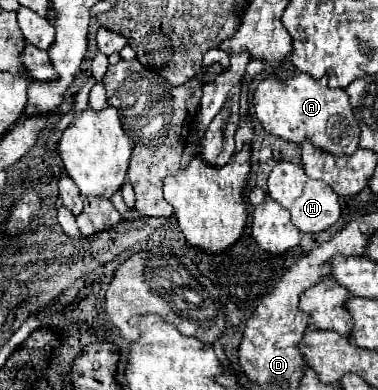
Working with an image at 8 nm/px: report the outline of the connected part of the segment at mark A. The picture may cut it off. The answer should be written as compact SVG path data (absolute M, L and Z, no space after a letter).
M294 72L286 78L272 74L258 82L252 106L266 132L278 138L300 144L308 136L314 146L332 154L352 154L358 148L358 124L352 116L348 94L342 88L330 88L326 76L316 80L306 72Z

